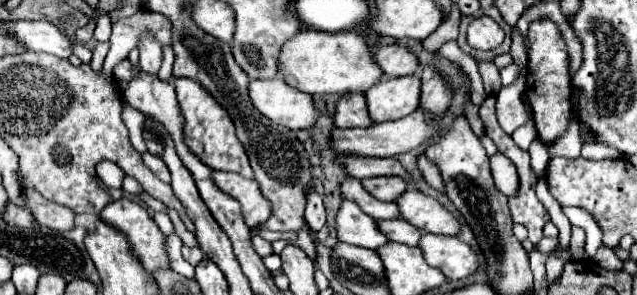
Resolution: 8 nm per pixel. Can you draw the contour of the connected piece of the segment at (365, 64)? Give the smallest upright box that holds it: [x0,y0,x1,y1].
[279,30,383,94]

